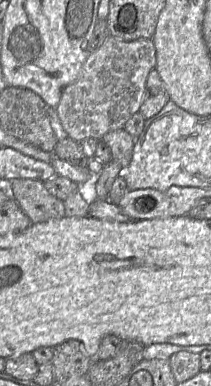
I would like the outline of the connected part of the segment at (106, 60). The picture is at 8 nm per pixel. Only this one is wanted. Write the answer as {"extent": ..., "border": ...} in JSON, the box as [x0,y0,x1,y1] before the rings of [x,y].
{"extent":[55,35,157,142],"border":[[[111,35],[89,54],[75,82],[64,88],[55,108],[68,137],[78,142],[87,138],[100,140],[106,133],[124,128],[128,119],[139,111],[146,90],[150,71],[156,68],[157,57],[153,39],[123,41]]]}

